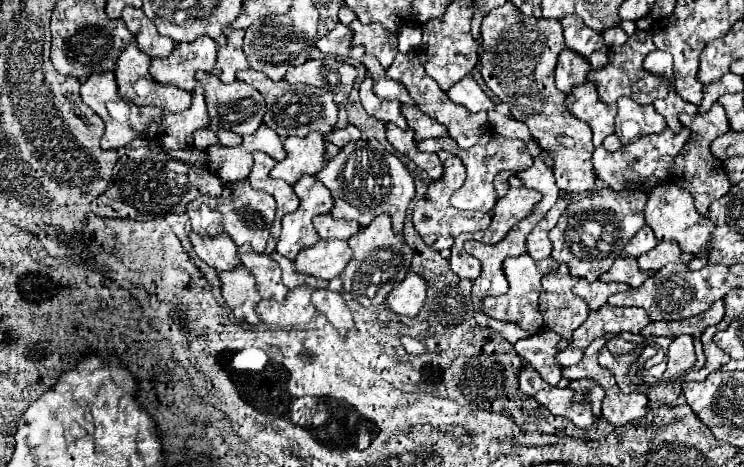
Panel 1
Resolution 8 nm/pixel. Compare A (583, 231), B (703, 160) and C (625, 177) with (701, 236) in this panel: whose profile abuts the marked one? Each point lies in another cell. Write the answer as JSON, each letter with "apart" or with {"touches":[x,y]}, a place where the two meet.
{"A":{"touches":[643,209]},"B":{"touches":[691,196]},"C":{"touches":[658,185]}}

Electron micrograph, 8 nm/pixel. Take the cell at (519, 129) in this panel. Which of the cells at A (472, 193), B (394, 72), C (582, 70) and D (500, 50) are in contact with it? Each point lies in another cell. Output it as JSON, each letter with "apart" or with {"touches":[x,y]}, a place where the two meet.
{"A":{"touches":[508,137]},"B":{"touches":[487,120]},"C":"apart","D":{"touches":[526,125]}}

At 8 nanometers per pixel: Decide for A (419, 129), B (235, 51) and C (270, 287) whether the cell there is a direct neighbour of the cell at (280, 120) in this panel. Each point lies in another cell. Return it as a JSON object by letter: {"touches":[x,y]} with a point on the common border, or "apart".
{"A":"apart","B":{"touches":[240,70]},"C":"apart"}

